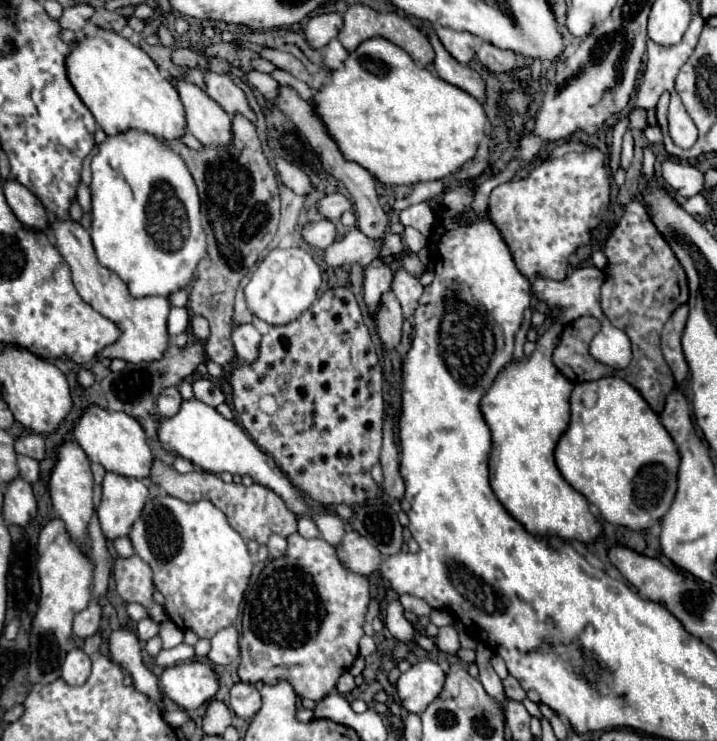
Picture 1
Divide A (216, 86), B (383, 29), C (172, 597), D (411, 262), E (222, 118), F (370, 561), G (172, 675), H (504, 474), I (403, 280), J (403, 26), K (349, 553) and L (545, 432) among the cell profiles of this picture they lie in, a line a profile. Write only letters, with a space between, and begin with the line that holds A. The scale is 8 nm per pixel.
A
B J
C
D
E
F K
G
H L
I

